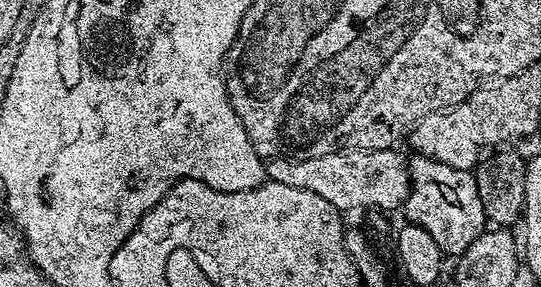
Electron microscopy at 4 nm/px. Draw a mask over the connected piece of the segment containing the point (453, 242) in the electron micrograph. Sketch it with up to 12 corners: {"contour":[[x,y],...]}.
{"contour":[[411,157],[405,221],[443,255],[488,226],[473,173]]}

